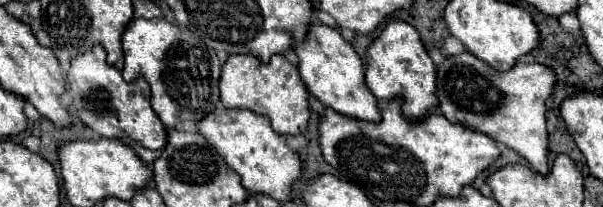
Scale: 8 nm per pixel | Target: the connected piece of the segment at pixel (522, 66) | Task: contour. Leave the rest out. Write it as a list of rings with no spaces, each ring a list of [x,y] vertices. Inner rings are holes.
[[[472,53],[450,57],[438,71],[438,99],[442,115],[458,125],[490,135],[524,157],[540,175],[548,173],[546,99],[556,87],[556,73],[534,61],[518,61],[510,71],[496,71]]]

